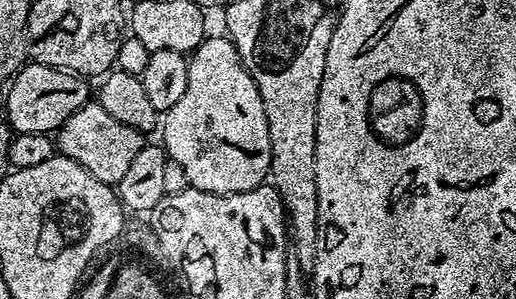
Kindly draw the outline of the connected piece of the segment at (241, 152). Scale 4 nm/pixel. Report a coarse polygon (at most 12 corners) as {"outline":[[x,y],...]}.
{"outline":[[226,36],[188,58],[159,141],[204,193],[266,180],[253,81]]}

